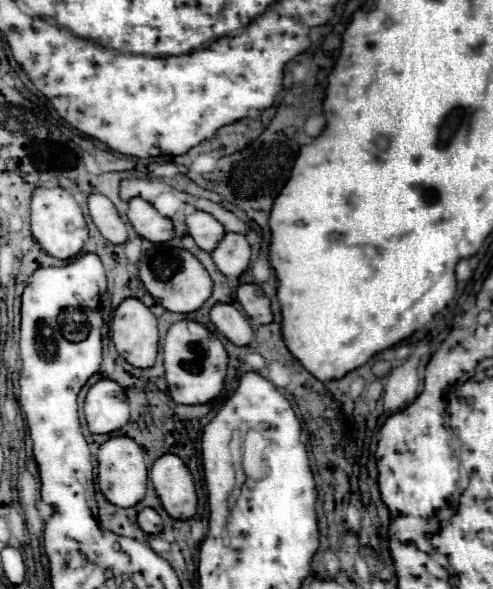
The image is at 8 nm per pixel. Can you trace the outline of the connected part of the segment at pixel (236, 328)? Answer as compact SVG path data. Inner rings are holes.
M216 303L210 309L210 321L234 345L248 345L252 341L252 337L254 337L246 317L230 303Z

